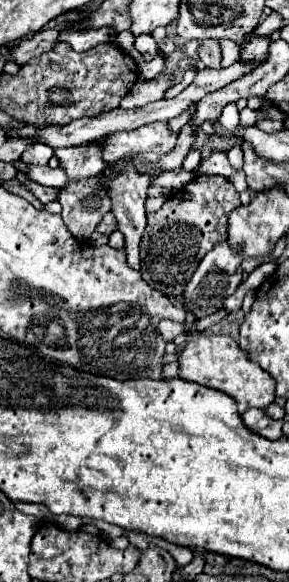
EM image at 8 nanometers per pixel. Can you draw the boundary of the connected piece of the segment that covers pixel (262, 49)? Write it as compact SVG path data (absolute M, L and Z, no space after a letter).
M254 33L250 35L250 41L240 49L242 51L242 63L252 63L258 67L258 61L268 57L268 45L270 41L266 37L256 37Z

